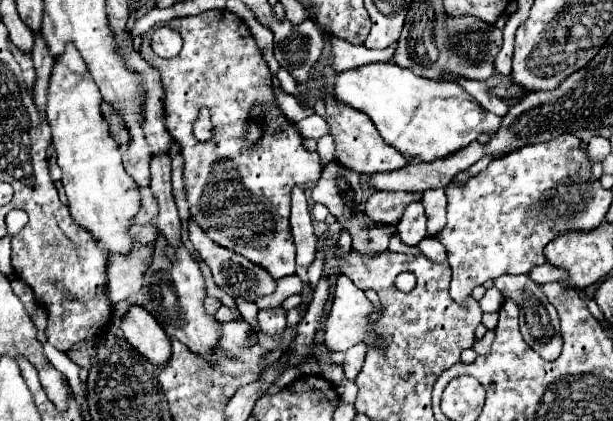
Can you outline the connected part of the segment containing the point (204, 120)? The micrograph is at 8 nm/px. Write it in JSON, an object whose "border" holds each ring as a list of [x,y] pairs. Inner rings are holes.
{"border":[[[202,109],[200,117],[198,117],[196,125],[194,125],[194,137],[198,141],[208,141],[212,137],[212,129],[213,125],[210,123],[210,113],[208,113],[208,109]]]}

